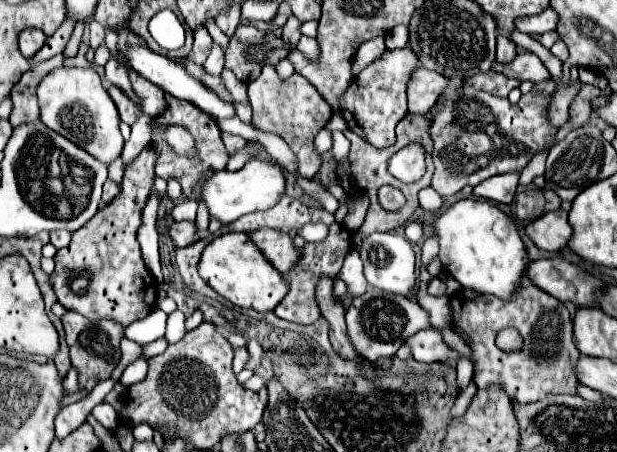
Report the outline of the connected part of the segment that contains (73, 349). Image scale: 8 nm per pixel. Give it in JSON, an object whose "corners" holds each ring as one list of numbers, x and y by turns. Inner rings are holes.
{"corners":[[68,310,62,316,62,324,66,330,66,344,70,348,70,360,72,366,78,368,80,374,80,386,86,390,92,390,100,380,110,378,114,366,120,360,120,340,124,338,124,326,116,324,116,320,88,320,86,316]]}

